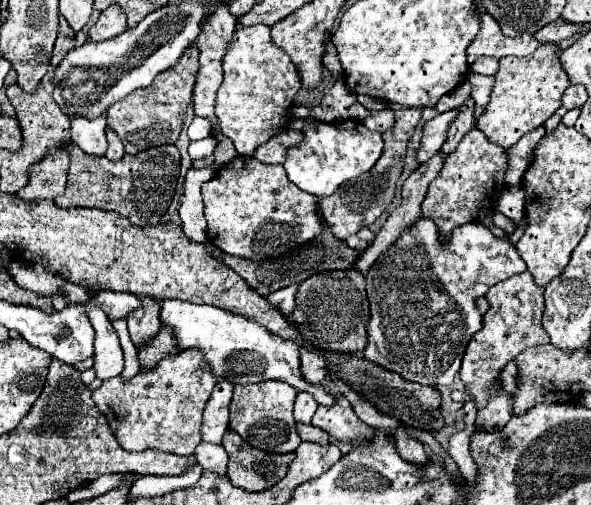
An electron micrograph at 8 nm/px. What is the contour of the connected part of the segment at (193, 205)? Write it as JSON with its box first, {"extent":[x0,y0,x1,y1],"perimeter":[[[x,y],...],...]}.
{"extent":[180,165,214,241],"perimeter":[[[214,165],[212,167],[204,167],[204,169],[190,169],[186,175],[186,183],[184,183],[184,197],[180,203],[180,219],[182,219],[182,229],[184,235],[192,241],[206,241],[206,221],[204,221],[204,213],[202,213],[202,195],[200,195],[200,187],[202,183],[210,181],[214,177]]]}

